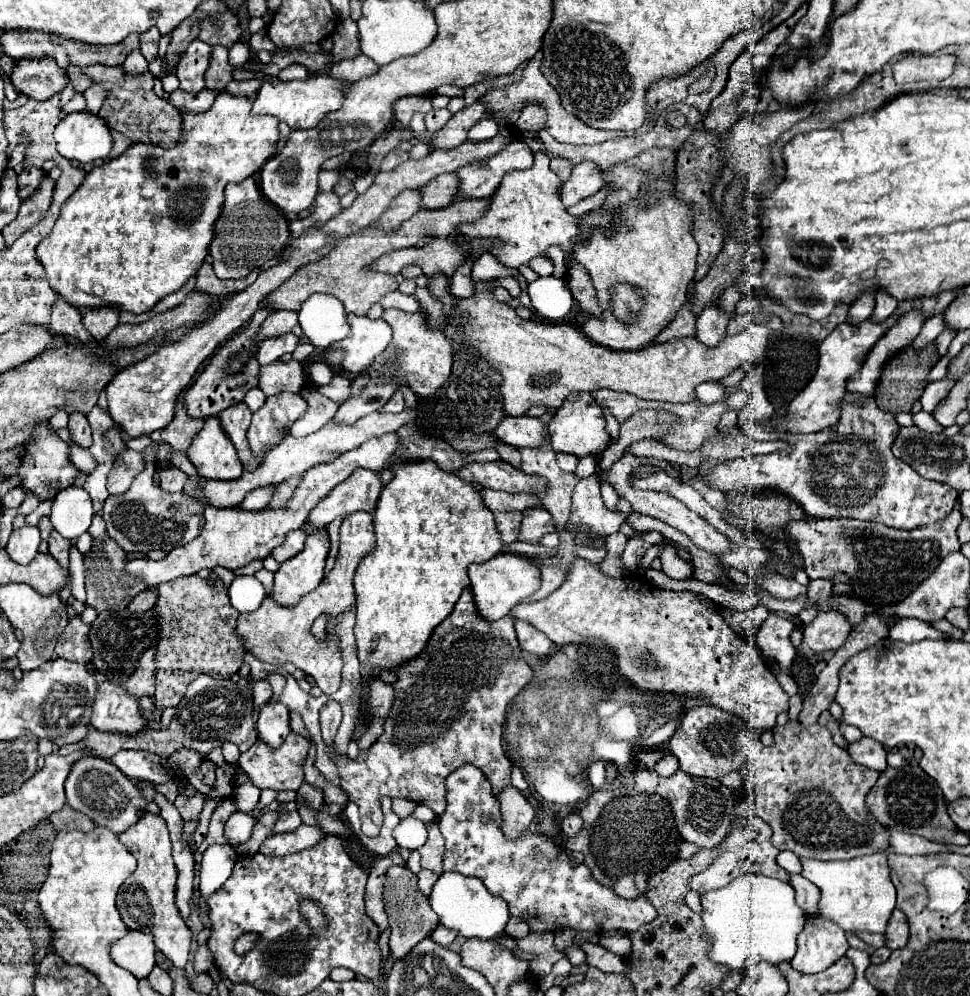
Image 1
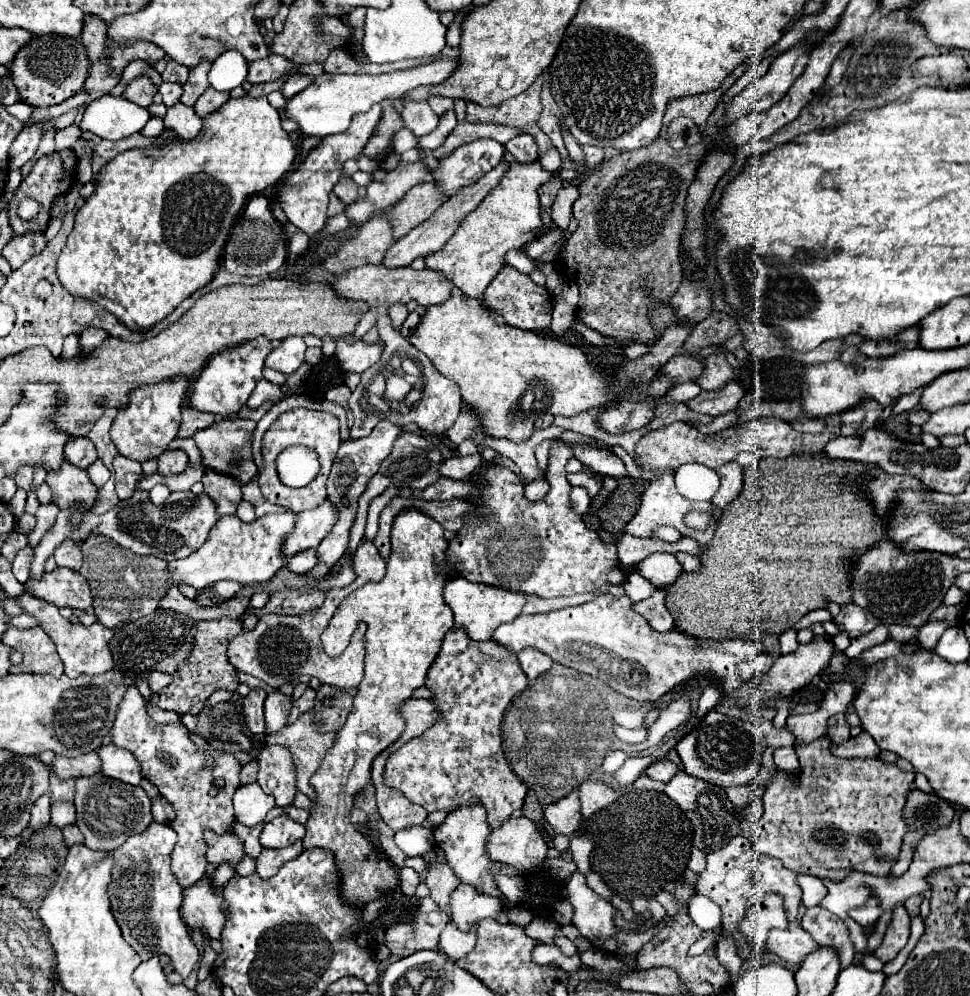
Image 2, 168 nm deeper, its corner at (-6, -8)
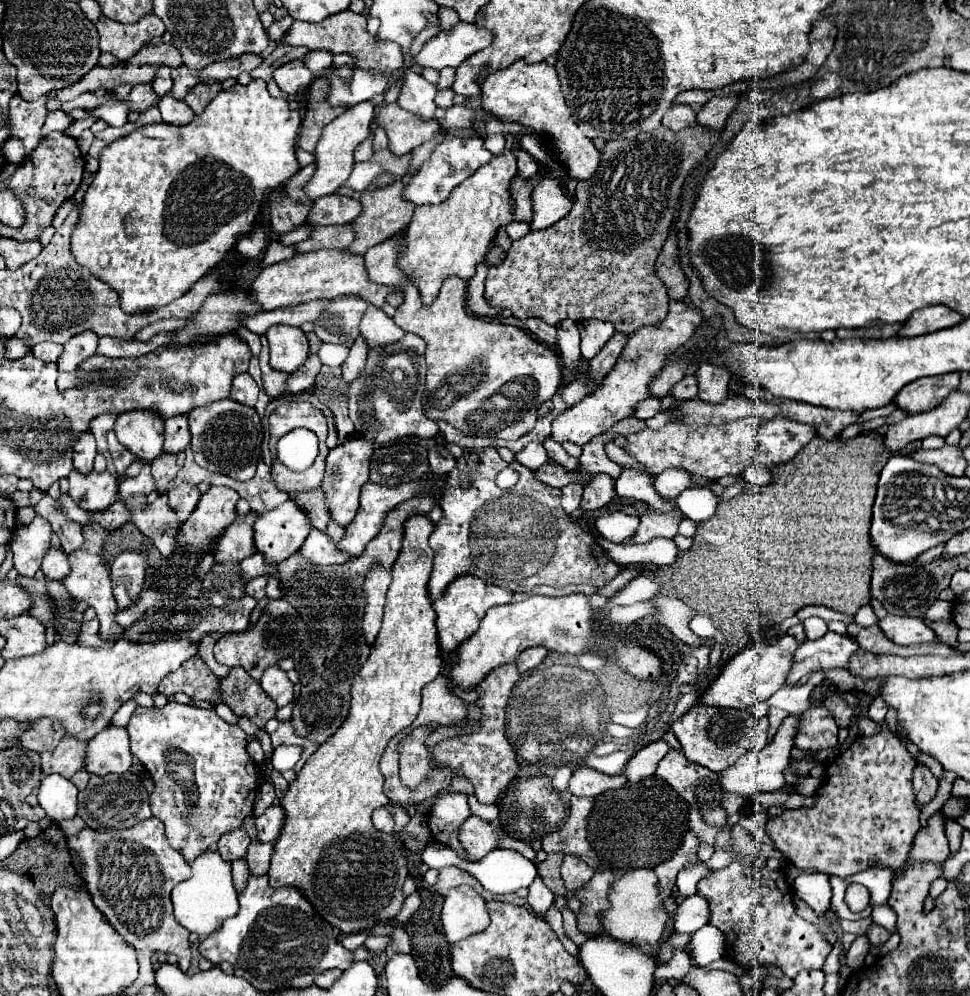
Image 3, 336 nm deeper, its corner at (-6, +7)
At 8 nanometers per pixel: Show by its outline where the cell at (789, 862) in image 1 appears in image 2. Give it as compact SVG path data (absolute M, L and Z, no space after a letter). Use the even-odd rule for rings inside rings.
M799 874L797 880L799 880L799 886L801 886L801 890L803 890L801 904L803 904L805 908L819 906L821 900L827 896L827 888L825 888L825 884L823 884L819 878L809 876L809 874Z

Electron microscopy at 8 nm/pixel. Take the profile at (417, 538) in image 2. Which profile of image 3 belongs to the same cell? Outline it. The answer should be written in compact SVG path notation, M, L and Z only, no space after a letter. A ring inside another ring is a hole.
M413 515L409 517L405 523L403 523L403 545L401 545L401 551L399 551L399 557L395 559L393 567L391 567L391 575L393 575L393 583L389 585L387 589L387 601L385 601L385 615L383 615L383 625L381 625L381 631L379 631L379 637L375 639L375 643L371 645L371 653L369 653L369 659L365 661L365 665L361 667L361 671L357 673L353 685L351 685L351 709L349 709L349 715L345 719L345 723L333 733L333 737L329 737L325 743L319 745L319 749L307 759L305 767L301 769L301 773L297 773L297 779L289 783L289 789L285 793L285 797L281 799L281 805L287 813L287 823L275 843L275 853L271 857L271 869L269 869L269 883L273 887L283 887L283 885L297 885L305 897L309 897L309 901L313 901L313 907L317 911L321 911L321 917L325 917L333 927L339 927L343 933L357 933L357 931L369 931L377 921L383 921L383 919L393 919L395 913L401 909L401 903L403 903L403 893L401 893L401 887L403 887L403 881L407 879L409 871L407 871L407 859L403 857L401 853L401 847L399 847L399 839L395 835L389 835L389 833L381 833L373 827L373 821L371 821L371 813L375 807L383 807L383 805L389 805L389 799L385 797L383 793L383 775L379 771L379 759L389 743L389 739L393 735L397 735L401 729L409 727L415 717L419 715L419 705L421 705L421 689L423 685L435 681L439 675L441 675L441 669L443 669L443 653L439 649L439 641L437 641L437 613L433 609L433 601L429 597L429 591L427 591L427 583L429 583L429 577L431 577L431 565L433 565L433 551L429 549L429 537L433 533L433 521L427 517L427 515Z

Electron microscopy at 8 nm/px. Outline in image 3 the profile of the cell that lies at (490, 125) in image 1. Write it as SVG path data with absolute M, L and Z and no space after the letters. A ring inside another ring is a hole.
M451 137L451 139L445 139L441 145L437 145L437 149L429 157L429 161L425 161L425 165L421 165L417 175L411 177L411 181L407 183L405 195L415 205L427 205L427 203L437 205L437 203L441 203L449 197L449 193L455 185L469 179L479 167L483 167L491 159L493 159L493 153L485 149L483 137L467 137L467 139Z

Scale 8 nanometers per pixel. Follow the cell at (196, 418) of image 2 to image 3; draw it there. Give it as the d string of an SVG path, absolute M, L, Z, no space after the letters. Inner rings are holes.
M175 415L165 421L165 445L163 449L169 453L185 451L191 441L191 433L187 427L187 415Z

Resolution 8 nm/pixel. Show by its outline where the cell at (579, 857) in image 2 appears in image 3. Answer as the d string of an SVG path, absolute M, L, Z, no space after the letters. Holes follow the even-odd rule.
M565 855L565 861L561 865L561 875L565 879L565 887L571 891L583 887L595 875L595 869L589 867L581 857Z

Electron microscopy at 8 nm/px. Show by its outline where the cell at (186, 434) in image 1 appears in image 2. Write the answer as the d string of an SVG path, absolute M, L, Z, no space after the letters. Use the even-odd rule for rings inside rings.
M169 450L159 458L159 468L157 474L163 476L173 476L173 474L181 474L189 464L189 458L183 450Z

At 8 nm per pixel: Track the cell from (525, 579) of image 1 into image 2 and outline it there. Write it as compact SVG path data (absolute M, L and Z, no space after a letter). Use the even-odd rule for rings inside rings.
M455 578L455 580L447 580L443 588L443 600L453 610L453 630L463 628L469 634L469 638L481 642L481 640L491 640L493 630L499 624L513 622L519 616L527 596L519 592L509 592L503 588L487 586L487 584L473 584L465 578Z

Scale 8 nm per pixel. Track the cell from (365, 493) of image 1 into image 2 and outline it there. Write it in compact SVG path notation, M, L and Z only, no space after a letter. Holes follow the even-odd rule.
M325 502L313 510L299 512L293 532L289 532L289 536L283 540L283 556L289 558L307 548L317 548L329 528L335 524L335 520L337 506L333 506L331 502Z

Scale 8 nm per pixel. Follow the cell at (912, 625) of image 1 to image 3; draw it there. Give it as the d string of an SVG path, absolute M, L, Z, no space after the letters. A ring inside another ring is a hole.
M829 631L817 641L805 641L797 647L795 665L787 677L787 683L797 683L803 675L821 669L847 669L851 657L861 649L861 645L849 637Z

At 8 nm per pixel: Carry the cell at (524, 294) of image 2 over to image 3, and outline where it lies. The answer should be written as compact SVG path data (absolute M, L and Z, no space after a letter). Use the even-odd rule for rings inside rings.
M695 125L681 133L661 127L659 131L637 135L635 141L607 141L597 173L577 183L575 203L569 215L549 229L529 231L523 239L513 241L505 261L489 267L485 279L487 303L509 309L517 319L541 317L549 325L561 319L573 319L577 323L599 319L613 323L625 335L631 335L643 325L659 325L667 317L669 295L665 283L655 273L655 261L675 219L685 177L705 159L719 137L719 129Z

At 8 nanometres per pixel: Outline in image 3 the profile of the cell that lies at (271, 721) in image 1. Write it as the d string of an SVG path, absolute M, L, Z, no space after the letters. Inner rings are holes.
M277 665L273 669L267 669L259 683L263 691L277 703L277 707L285 707L293 699L293 683Z

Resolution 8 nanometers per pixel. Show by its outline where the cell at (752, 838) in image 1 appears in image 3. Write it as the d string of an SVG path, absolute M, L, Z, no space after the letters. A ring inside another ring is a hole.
M731 829L719 831L715 837L715 845L727 845L727 851L735 859L725 869L711 871L705 879L701 879L697 883L697 893L709 901L709 923L725 933L727 955L745 963L747 967L775 963L791 979L803 969L821 969L831 951L831 943L815 925L807 923L795 913L793 891L785 879L785 867L789 863L785 855L775 849L773 855L781 859L781 867L769 871L765 867L766 858L761 853L757 863L754 862L749 867L741 859L737 859Z

